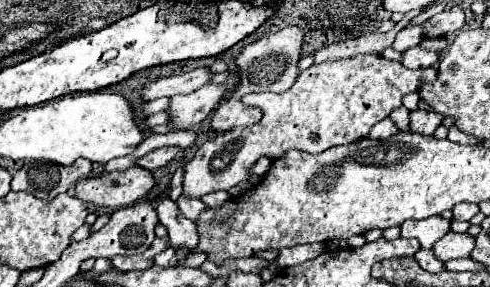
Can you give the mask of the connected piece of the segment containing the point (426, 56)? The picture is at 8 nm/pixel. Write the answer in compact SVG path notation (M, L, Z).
M411 47L403 55L403 65L411 69L421 69L421 67L433 67L439 61L439 55L435 51L425 51L421 47Z

